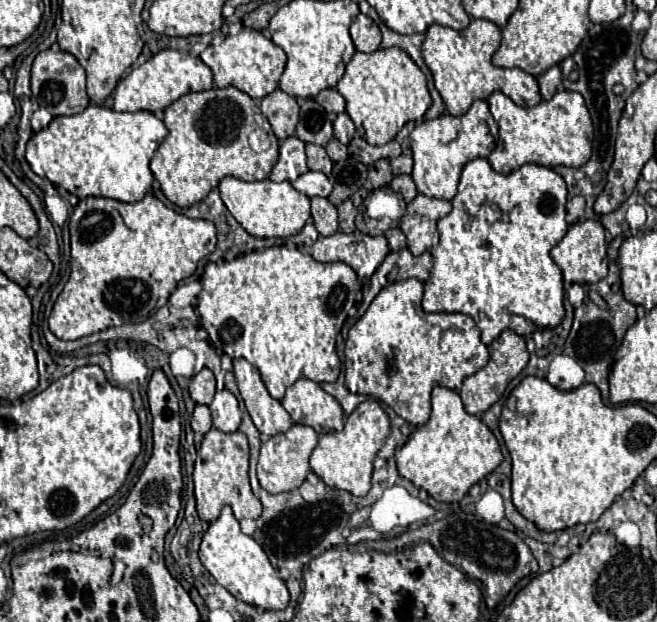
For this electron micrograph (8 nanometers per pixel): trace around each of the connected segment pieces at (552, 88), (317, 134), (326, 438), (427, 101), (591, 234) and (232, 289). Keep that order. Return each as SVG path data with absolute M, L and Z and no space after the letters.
M552 66L550 70L546 70L544 74L538 76L538 84L540 84L540 94L544 100L550 100L556 90L560 88L562 84L562 72L560 72L560 66Z
M306 100L302 104L296 136L302 142L312 142L318 146L326 146L332 138L332 120L326 114L326 110L314 100Z
M366 400L348 416L342 432L320 436L320 442L310 456L310 468L314 470L314 474L320 476L320 480L326 486L350 492L354 496L366 496L370 492L372 462L378 450L384 446L388 434L390 434L388 414L380 408L376 400Z
M382 48L376 50L372 54L364 54L364 52L356 52L352 56L352 60L346 64L346 72L340 78L336 90L344 96L346 100L346 112L352 118L354 124L364 128L366 140L370 144L386 144L390 140L394 140L394 136L400 132L400 128L414 120L414 122L422 122L424 112L430 108L432 98L426 86L426 76L422 74L422 70L414 64L414 60L400 48Z
M598 220L576 222L568 228L566 236L552 248L552 260L560 266L566 284L596 284L608 274L608 256L606 256L606 232Z
M275 245L240 254L230 262L220 260L207 263L201 284L198 314L202 318L202 328L208 332L210 344L216 350L224 350L232 359L244 358L256 366L272 398L282 400L286 388L292 386L298 378L308 378L314 382L336 382L340 374L336 338L348 316L348 310L354 306L356 292L360 290L358 276L348 264L322 264L297 247Z

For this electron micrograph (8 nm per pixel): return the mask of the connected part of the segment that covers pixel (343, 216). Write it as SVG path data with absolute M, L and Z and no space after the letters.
M350 200L342 202L338 206L338 222L340 222L340 232L352 234L354 232L354 218L356 218L356 208L352 206Z

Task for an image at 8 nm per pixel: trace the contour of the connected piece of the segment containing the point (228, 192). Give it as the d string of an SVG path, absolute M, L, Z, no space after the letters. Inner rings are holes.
M226 176L220 182L218 190L230 214L242 224L248 234L258 238L286 238L298 234L310 218L310 198L296 192L290 182L272 182L270 178L262 182L244 182Z

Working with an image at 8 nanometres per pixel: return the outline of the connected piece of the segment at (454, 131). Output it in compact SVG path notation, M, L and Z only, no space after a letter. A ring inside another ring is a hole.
M476 100L470 110L464 116L450 116L450 114L442 114L434 120L422 122L420 126L416 126L410 132L410 146L414 152L414 170L412 170L412 180L418 188L420 194L430 196L430 198L440 198L440 200L452 200L456 194L456 186L462 174L462 168L466 166L466 162L474 160L474 158L486 158L492 150L494 150L494 136L492 130L496 130L496 122L488 110L488 104L484 100Z

